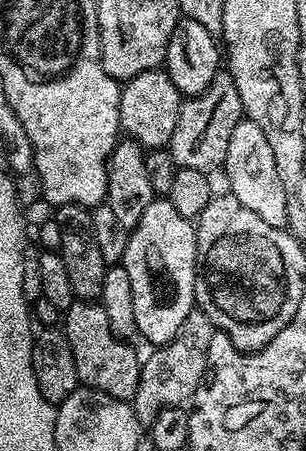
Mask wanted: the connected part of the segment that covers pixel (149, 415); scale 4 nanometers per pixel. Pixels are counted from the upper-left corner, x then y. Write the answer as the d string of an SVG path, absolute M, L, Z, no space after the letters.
M195 307L188 315L188 319L180 323L180 331L176 331L176 339L172 339L166 345L157 346L151 352L154 354L142 361L140 383L132 404L136 419L143 427L149 427L156 419L156 415L160 415L160 411L185 406L193 398L206 373L208 343L212 343L212 335L215 331L208 315L204 315L202 309Z

